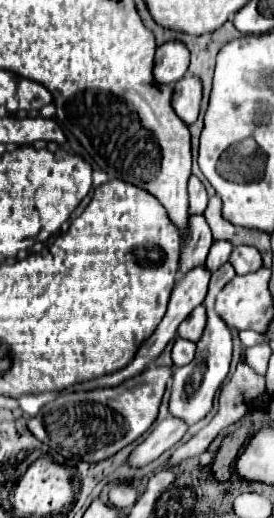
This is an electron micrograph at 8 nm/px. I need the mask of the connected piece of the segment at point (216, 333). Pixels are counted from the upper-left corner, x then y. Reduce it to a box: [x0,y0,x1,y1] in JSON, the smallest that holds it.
[170,262,234,428]

